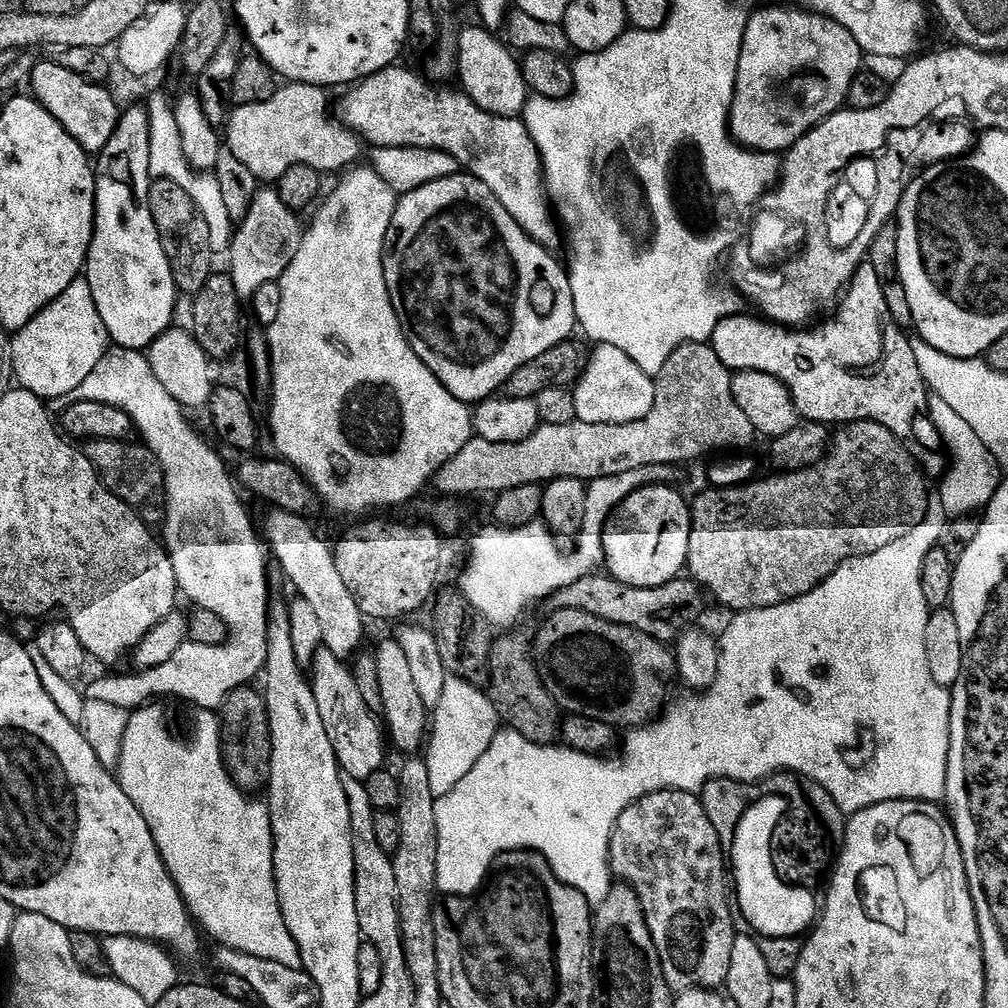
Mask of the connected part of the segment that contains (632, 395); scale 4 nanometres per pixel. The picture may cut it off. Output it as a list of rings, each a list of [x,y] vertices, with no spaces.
[[[596,344],[575,385],[576,419],[595,424],[629,424],[644,420],[644,404],[654,406],[656,381],[646,375],[618,346]]]

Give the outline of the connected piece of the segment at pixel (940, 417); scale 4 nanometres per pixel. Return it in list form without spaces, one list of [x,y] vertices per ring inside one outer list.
[[[933,395],[929,397],[926,416],[932,419],[937,434],[944,439],[944,444],[952,455],[948,473],[940,484],[940,508],[945,512],[945,517],[970,516],[987,509],[998,487],[998,472],[992,463],[992,455],[986,450],[986,446],[982,446],[978,434],[974,434],[974,430],[970,430],[970,426],[942,398]]]

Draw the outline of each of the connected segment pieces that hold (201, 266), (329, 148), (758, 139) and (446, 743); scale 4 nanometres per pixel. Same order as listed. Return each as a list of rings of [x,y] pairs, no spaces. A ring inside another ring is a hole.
[[[153,180],[150,186],[150,214],[154,214],[158,238],[162,242],[162,250],[166,250],[177,289],[188,294],[202,290],[202,286],[206,286],[206,282],[214,275],[214,253],[210,242],[210,226],[200,213],[198,201],[192,193],[182,190],[178,182]]]
[[[285,83],[266,102],[233,107],[226,125],[226,148],[261,182],[279,181],[290,166],[314,166],[322,174],[343,173],[357,163],[362,141],[328,109],[328,95],[318,84]]]
[[[803,7],[797,8],[760,8],[748,17],[746,34],[742,38],[742,54],[738,58],[738,74],[736,75],[736,93],[732,99],[732,108],[728,112],[728,130],[733,140],[743,148],[751,148],[753,152],[783,153],[785,150],[797,144],[811,128],[824,123],[827,116],[833,116],[835,112],[845,107],[850,90],[850,82],[862,70],[862,53],[858,42],[854,42],[854,34],[846,30],[846,26],[838,26],[830,18],[820,16],[816,12],[809,12]]]
[[[457,676],[446,678],[441,701],[432,710],[430,735],[424,750],[432,794],[437,798],[445,796],[474,768],[500,731],[501,722],[491,697],[483,689]]]

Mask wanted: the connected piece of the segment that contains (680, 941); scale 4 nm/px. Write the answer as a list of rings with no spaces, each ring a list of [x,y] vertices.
[[[651,792],[636,800],[614,822],[608,843],[608,867],[619,883],[631,886],[650,932],[656,959],[669,988],[687,990],[706,988],[716,990],[727,981],[730,968],[730,950],[734,939],[732,912],[728,909],[728,896],[724,886],[726,852],[716,837],[710,818],[706,818],[699,795],[694,792]]]

